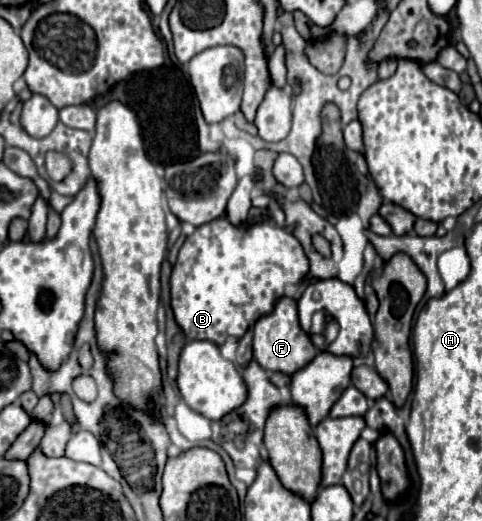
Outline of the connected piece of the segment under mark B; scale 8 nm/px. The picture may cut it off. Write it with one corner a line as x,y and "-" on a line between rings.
222,216
196,228
196,232
182,244
170,276
170,306
186,338
210,340
222,346
228,336
242,338
262,316
268,316
276,302
284,296
286,284
304,282
308,272
310,262
302,250
302,244
292,232
274,226
270,218
254,224
234,226
226,216

